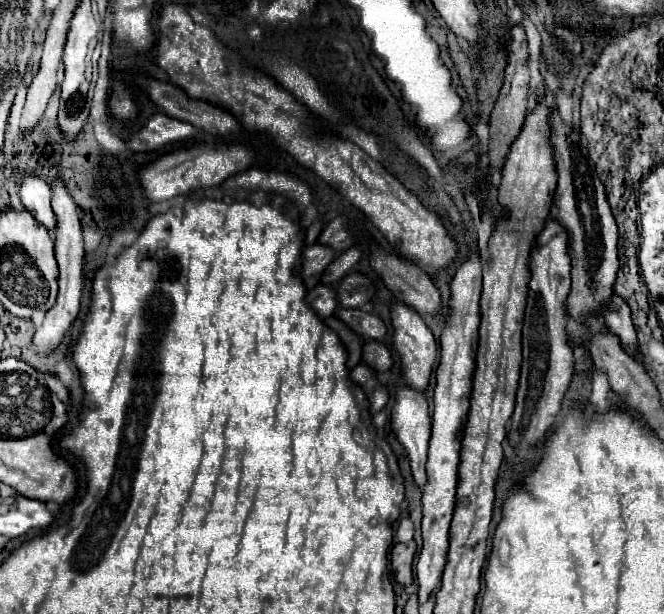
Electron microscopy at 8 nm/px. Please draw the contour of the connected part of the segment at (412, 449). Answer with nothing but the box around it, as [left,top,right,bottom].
[391,386,431,488]

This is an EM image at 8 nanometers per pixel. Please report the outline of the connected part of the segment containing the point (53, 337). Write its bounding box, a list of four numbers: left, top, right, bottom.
[33,174,83,354]

